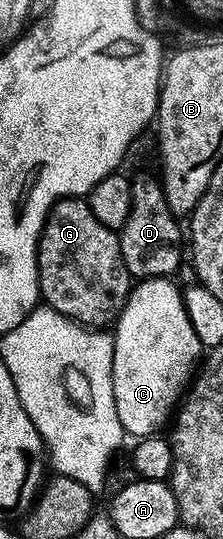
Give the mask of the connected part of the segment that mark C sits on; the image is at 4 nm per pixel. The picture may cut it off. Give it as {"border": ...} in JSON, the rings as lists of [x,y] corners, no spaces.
{"border":[[[145,277],[128,293],[127,302],[117,316],[112,330],[115,346],[112,359],[112,381],[114,382],[115,409],[127,435],[143,438],[153,435],[160,426],[169,421],[175,404],[185,391],[193,373],[192,362],[202,352],[202,345],[184,306],[183,293],[169,277]]]}

